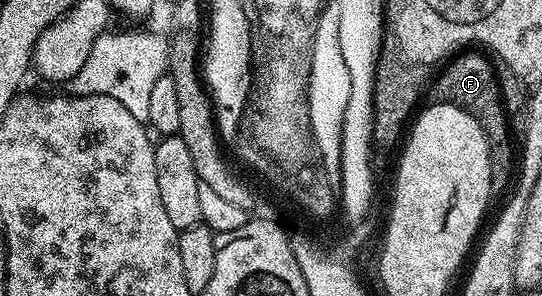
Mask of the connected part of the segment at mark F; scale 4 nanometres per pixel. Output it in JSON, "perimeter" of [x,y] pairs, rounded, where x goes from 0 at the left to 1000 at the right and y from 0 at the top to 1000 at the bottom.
{"perimeter":[[[851,172],[834,203],[819,223],[823,233],[808,260],[804,250],[803,270],[795,287],[795,314],[799,301],[801,321],[806,324],[801,331],[808,345],[838,355],[854,375],[862,375],[880,405],[884,429],[891,429],[895,463],[902,476],[910,652],[921,659],[932,635],[935,635],[934,642],[941,635],[939,595],[945,584],[948,595],[950,584],[950,490],[946,503],[945,483],[935,476],[939,463],[939,422],[932,412],[935,385],[932,378],[932,355],[924,341],[924,297],[917,277],[917,236],[911,209],[887,172]]]}

